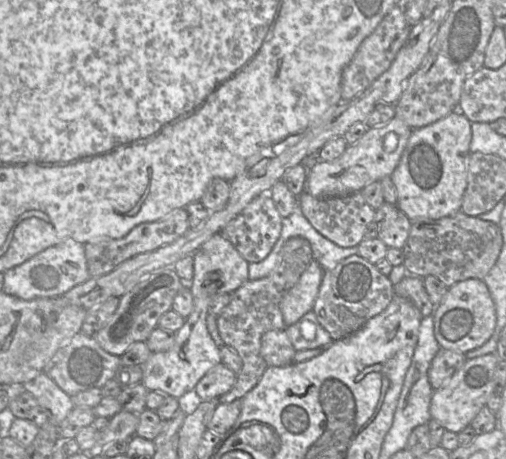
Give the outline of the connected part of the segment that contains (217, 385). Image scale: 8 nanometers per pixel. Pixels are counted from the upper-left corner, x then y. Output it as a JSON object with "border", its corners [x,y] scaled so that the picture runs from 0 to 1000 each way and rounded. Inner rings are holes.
{"border":[[[435,791],[411,808],[389,834],[385,850],[399,874],[433,867],[462,843],[466,828],[468,817],[443,791]]]}

